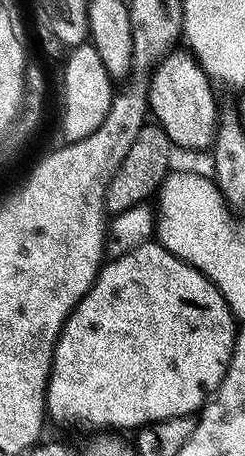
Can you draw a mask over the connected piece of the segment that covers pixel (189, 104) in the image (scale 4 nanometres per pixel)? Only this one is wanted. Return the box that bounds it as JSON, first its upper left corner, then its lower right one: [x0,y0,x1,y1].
[148,48,219,151]

